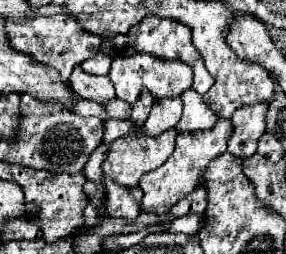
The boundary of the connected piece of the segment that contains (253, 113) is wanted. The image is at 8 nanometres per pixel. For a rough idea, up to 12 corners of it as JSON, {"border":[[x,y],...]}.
{"border":[[267,103],[233,113],[229,153],[251,157],[265,133]]}

